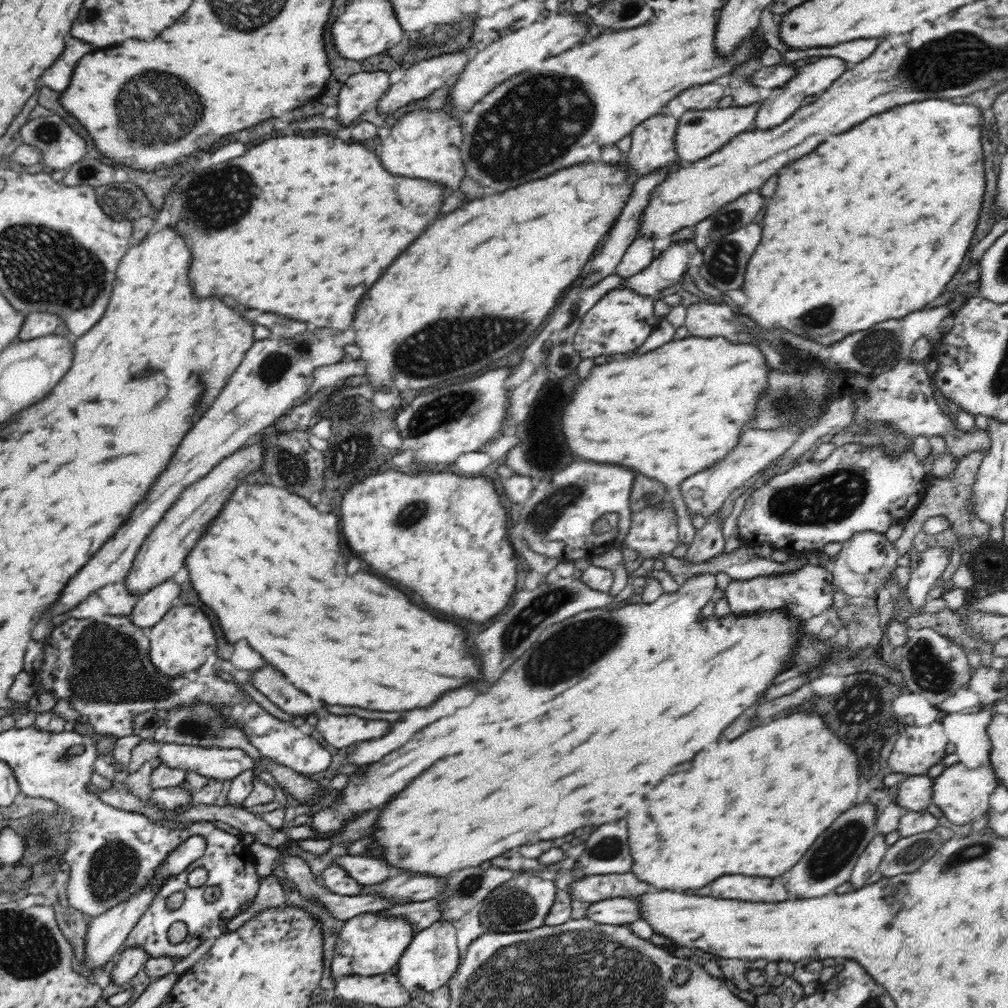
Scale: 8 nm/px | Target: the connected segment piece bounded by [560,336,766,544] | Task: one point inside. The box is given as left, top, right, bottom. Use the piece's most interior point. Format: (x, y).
(669, 413)

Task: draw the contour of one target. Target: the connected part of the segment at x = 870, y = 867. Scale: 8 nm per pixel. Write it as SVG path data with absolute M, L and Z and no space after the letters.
M877 835L861 852L853 871L851 872L849 883L854 890L860 890L866 886L866 880L878 872L882 857L888 846L885 844L885 838Z

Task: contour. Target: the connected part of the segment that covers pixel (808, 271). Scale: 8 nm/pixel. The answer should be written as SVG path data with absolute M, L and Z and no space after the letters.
M924 100L924 102L906 104L906 106L896 106L852 128L852 130L862 130L862 132L842 134L842 138L846 138L846 144L854 144L856 150L852 154L846 154L844 162L838 168L820 170L818 154L814 154L814 150L804 154L804 158L798 158L790 162L788 166L783 166L780 174L776 174L776 192L765 204L766 212L761 223L762 240L745 266L740 292L746 297L746 302L740 306L733 305L736 315L750 319L762 331L776 334L784 330L798 338L808 338L824 347L832 347L832 344L840 342L848 335L862 333L880 325L880 322L901 320L912 312L923 310L927 304L943 294L944 286L962 264L964 252L974 234L978 214L980 214L980 204L982 204L982 194L984 194L984 176L982 176L984 160L982 160L982 148L980 148L982 117L980 114L978 108L973 105L950 104L944 100Z

